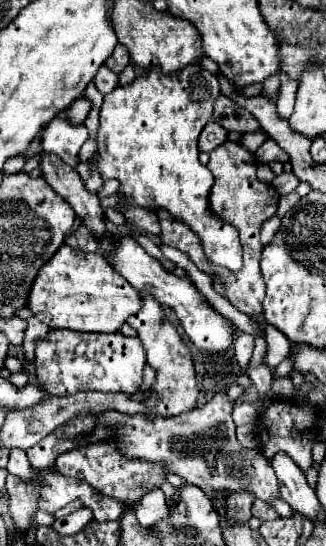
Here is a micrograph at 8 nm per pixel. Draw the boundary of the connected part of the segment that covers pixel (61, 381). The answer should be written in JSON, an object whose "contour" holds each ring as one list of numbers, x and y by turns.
{"contour":[[52,329,44,341,36,347,36,375,38,385,46,387,50,395,74,395,80,391,113,391,136,393,142,385,142,371,146,363,146,353,138,337,124,337,120,333,82,333,70,329]]}

